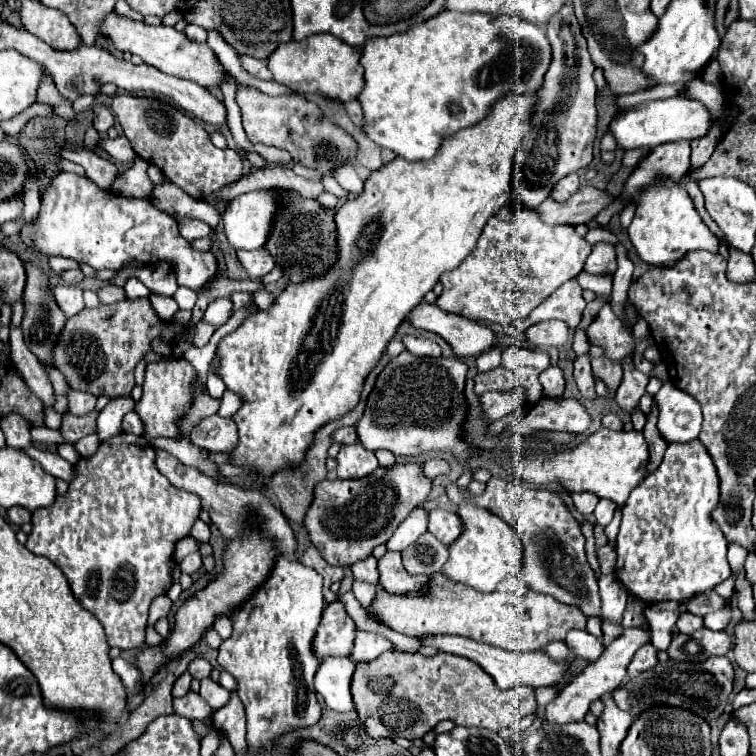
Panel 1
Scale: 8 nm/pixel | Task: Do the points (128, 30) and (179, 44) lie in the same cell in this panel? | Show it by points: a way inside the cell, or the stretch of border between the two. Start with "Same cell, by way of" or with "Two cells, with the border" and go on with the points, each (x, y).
Same cell, by way of (154, 45)

